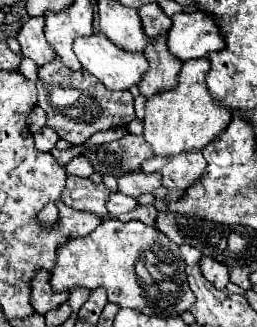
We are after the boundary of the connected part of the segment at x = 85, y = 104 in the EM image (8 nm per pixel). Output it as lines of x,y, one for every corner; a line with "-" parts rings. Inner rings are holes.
56,56
52,62
38,68
38,106
46,112
48,122
46,126
54,128
58,136
72,146
84,144
92,134
100,130
112,130
118,126
128,126
134,114
134,96
128,90
110,92
100,80
94,80
84,70
70,70
64,62

